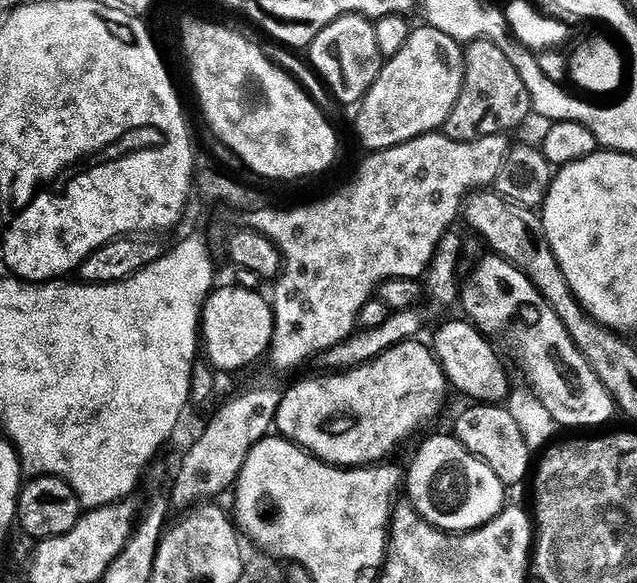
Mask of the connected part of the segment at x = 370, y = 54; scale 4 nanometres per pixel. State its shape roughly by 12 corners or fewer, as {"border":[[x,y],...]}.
{"border":[[331,20],[306,49],[338,99],[364,99],[382,67],[375,23]]}

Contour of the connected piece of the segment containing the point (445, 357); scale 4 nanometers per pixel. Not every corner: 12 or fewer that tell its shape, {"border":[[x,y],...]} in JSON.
{"border":[[467,319],[430,340],[446,377],[472,402],[504,402],[505,361]]}

